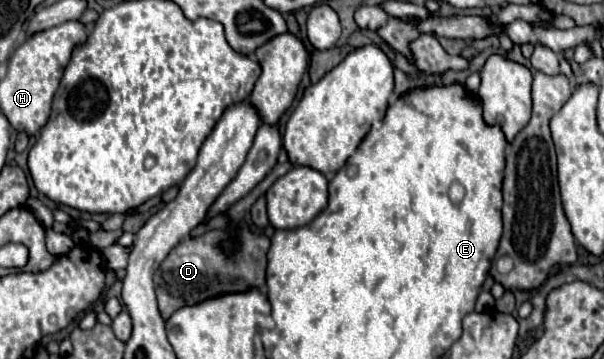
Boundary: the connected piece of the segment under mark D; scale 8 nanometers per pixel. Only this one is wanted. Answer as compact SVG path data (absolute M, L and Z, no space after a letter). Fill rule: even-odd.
M240 223L238 229L240 229L240 249L234 253L232 259L228 259L224 251L218 249L218 241L222 241L228 235L226 231L208 231L200 237L186 237L168 253L168 257L160 263L158 271L154 273L154 289L164 319L168 319L176 309L184 305L194 305L222 293L246 291L252 287L260 291L266 289L270 239L266 235L254 235L246 223Z

